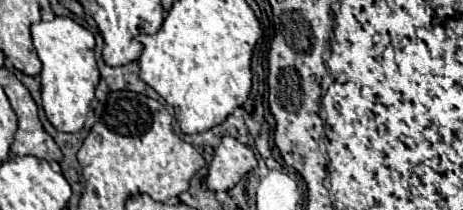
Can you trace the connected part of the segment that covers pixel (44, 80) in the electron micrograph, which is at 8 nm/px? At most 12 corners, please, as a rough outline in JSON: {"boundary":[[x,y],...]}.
{"boundary":[[69,17],[31,27],[43,111],[83,129],[99,83],[93,35]]}

